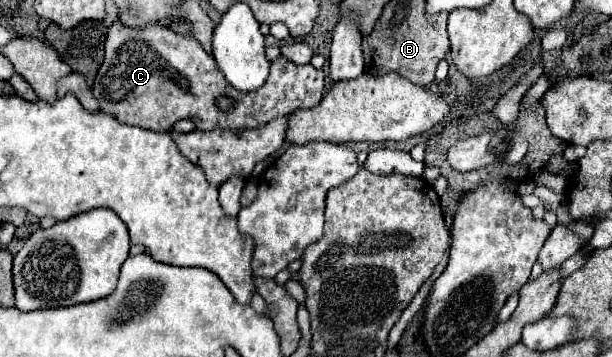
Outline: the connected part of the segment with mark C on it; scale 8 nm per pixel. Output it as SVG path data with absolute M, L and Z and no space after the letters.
M116 18L108 32L106 58L98 68L92 92L100 110L118 116L124 124L146 130L170 130L180 118L190 118L198 130L214 130L216 126L220 130L244 130L258 128L270 118L300 108L314 108L324 94L324 72L312 64L294 64L278 56L262 88L238 92L222 78L214 58L194 38L180 36L158 24L130 28Z

